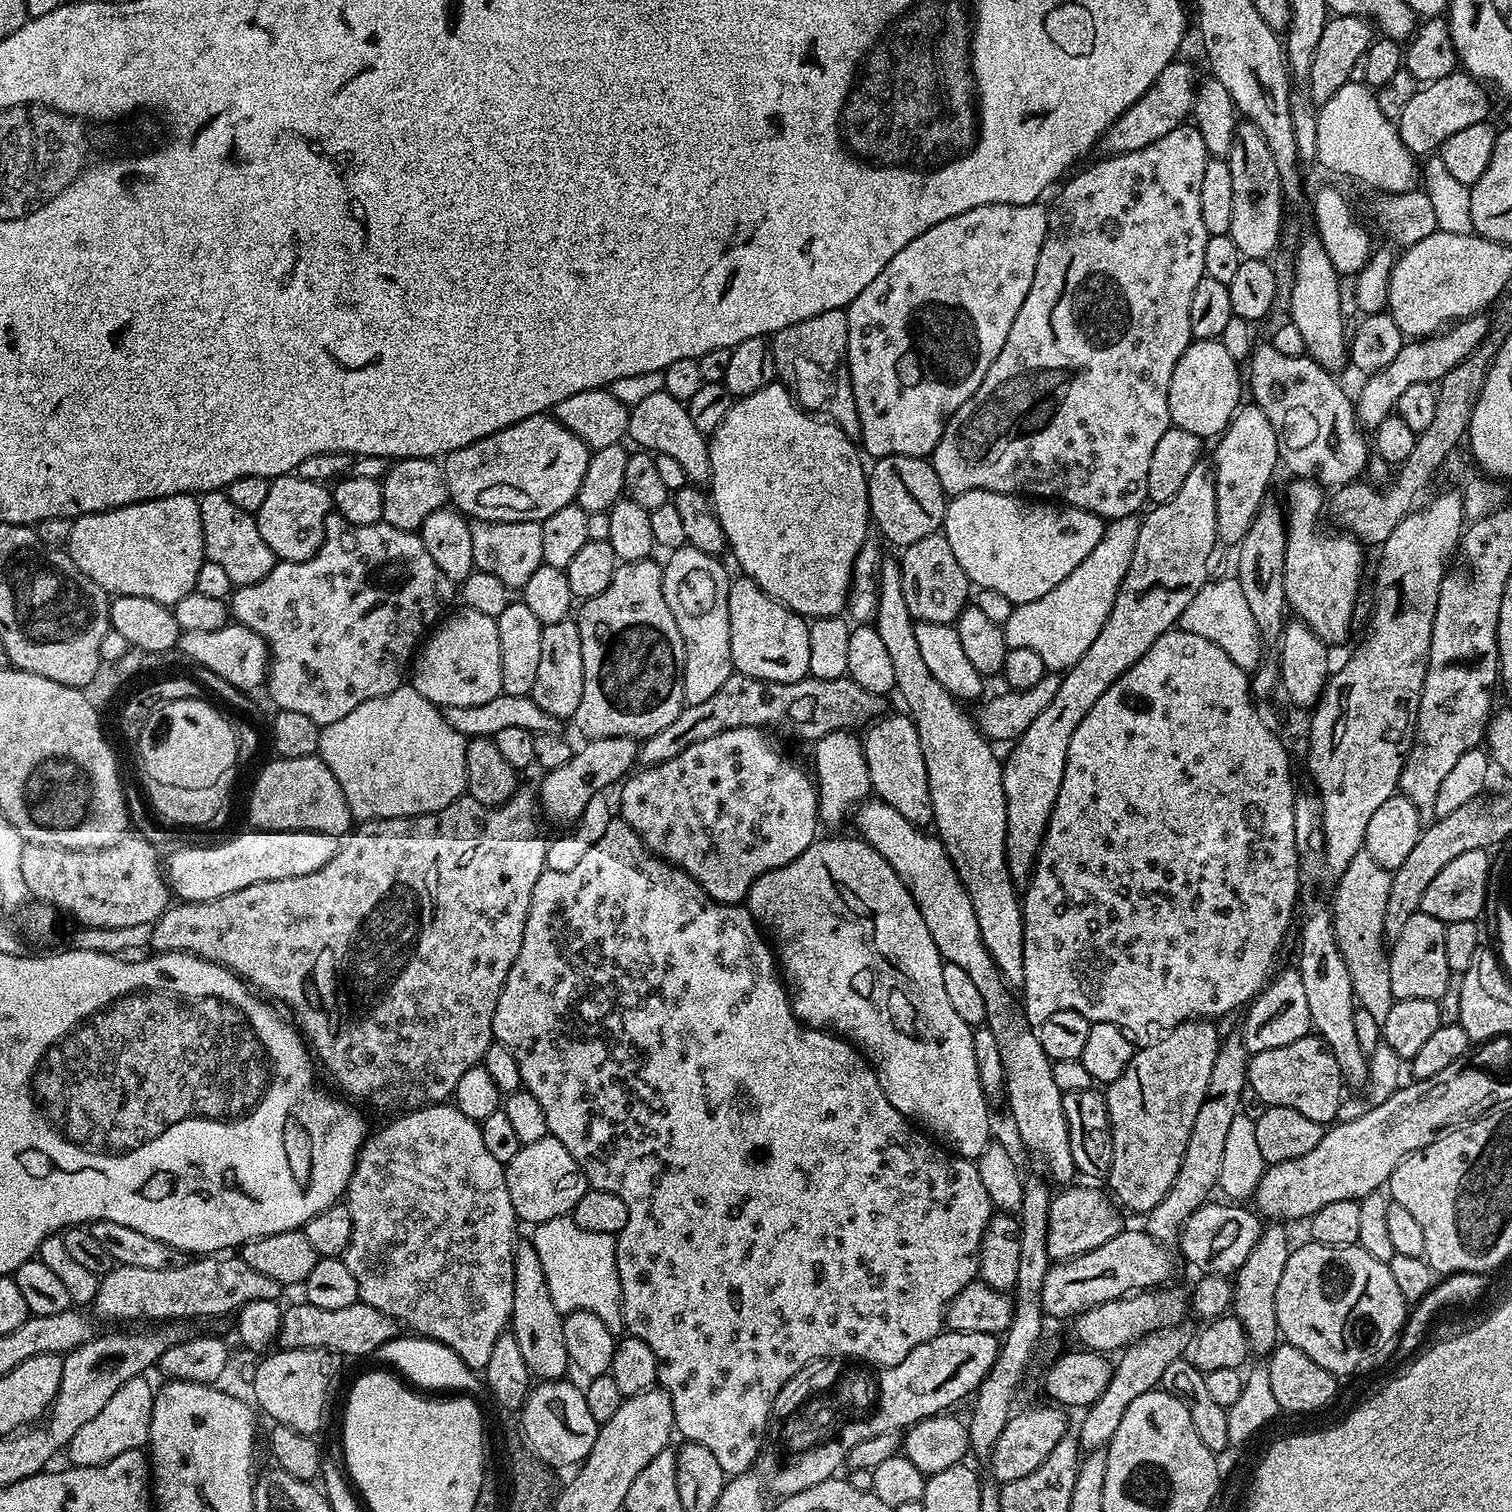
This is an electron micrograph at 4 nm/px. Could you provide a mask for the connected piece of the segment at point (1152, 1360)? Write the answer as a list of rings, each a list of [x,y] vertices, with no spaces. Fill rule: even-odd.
[[[1169,1326],[1160,1328],[1151,1336],[1135,1340],[1119,1353],[1115,1361],[1112,1377],[1095,1400],[1083,1413],[1084,1421],[1080,1424],[1078,1443],[1085,1453],[1105,1449],[1114,1438],[1114,1430],[1118,1430],[1118,1422],[1122,1422],[1122,1414],[1126,1414],[1126,1406],[1134,1402],[1134,1398],[1142,1398],[1142,1394],[1153,1391],[1159,1385],[1162,1373],[1170,1362],[1181,1359],[1190,1348],[1190,1332],[1184,1326]]]

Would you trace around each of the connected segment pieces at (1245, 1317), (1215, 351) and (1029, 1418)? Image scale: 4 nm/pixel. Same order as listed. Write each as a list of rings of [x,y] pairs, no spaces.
[[[1272,1222],[1261,1231],[1260,1241],[1250,1250],[1250,1258],[1234,1273],[1231,1311],[1248,1331],[1248,1347],[1253,1353],[1271,1353],[1281,1339],[1276,1313],[1276,1295],[1278,1282],[1282,1279],[1282,1270],[1286,1270],[1286,1258],[1290,1251],[1288,1232],[1283,1223]]]
[[[1193,340],[1182,354],[1182,358],[1178,358],[1178,366],[1174,366],[1174,378],[1170,378],[1170,398],[1168,401],[1170,402],[1170,418],[1173,425],[1182,430],[1190,430],[1190,434],[1198,434],[1202,438],[1219,437],[1231,422],[1232,417],[1236,415],[1237,408],[1241,407],[1242,404],[1242,399],[1240,400],[1240,368],[1241,365],[1234,358],[1230,358],[1226,346],[1222,346],[1219,340]]]
[[[1060,1406],[1048,1407],[1052,1408],[1030,1408],[1026,1412],[1017,1411],[1008,1417],[1002,1434],[998,1434],[998,1442],[994,1444],[990,1457],[993,1481],[1005,1485],[1018,1478],[1026,1478],[1026,1474],[1038,1470],[1038,1466],[1046,1462],[1050,1450],[1054,1450],[1054,1446],[1058,1446],[1058,1442],[1062,1442],[1062,1438],[1069,1435],[1069,1413]]]

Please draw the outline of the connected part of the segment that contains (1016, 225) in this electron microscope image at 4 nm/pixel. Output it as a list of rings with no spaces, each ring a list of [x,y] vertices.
[[[1033,202],[1030,204],[991,204],[990,206],[974,206],[974,210],[966,210],[966,214],[958,214],[954,218],[946,218],[938,222],[938,226],[930,226],[918,238],[906,242],[890,262],[854,298],[848,305],[848,373],[852,379],[854,390],[854,402],[858,406],[858,418],[860,419],[859,439],[862,448],[872,458],[882,456],[919,456],[921,458],[931,457],[932,451],[938,446],[938,442],[944,433],[944,426],[950,417],[982,386],[982,378],[990,370],[994,358],[1002,350],[1006,342],[1006,334],[1010,334],[1010,326],[1014,326],[1014,318],[1018,318],[1018,310],[1022,310],[1022,302],[1026,302],[1026,294],[1030,294],[1030,286],[1034,282],[1034,272],[1038,270],[1038,256],[1048,237],[1048,217],[1050,215],[1043,203]]]

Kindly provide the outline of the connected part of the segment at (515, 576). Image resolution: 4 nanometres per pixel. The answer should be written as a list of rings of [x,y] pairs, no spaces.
[[[472,520],[470,543],[474,549],[474,562],[479,571],[494,574],[510,590],[523,589],[530,574],[544,563],[542,558],[542,530],[535,520],[498,522],[497,520]]]

